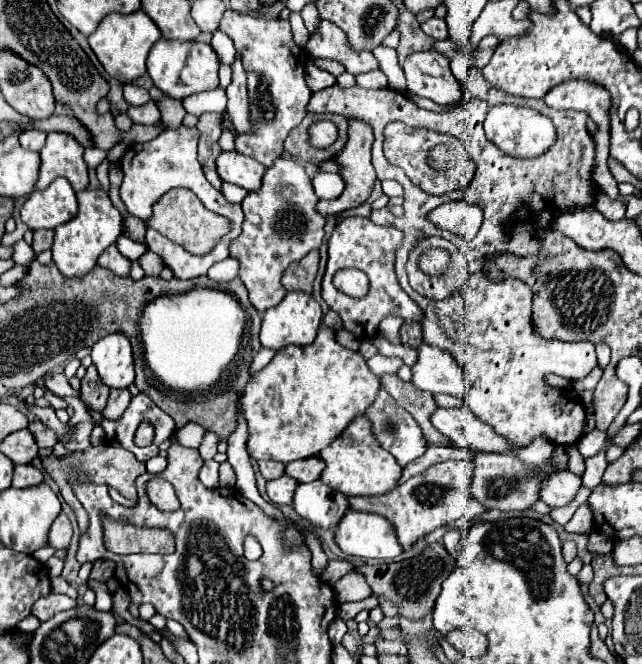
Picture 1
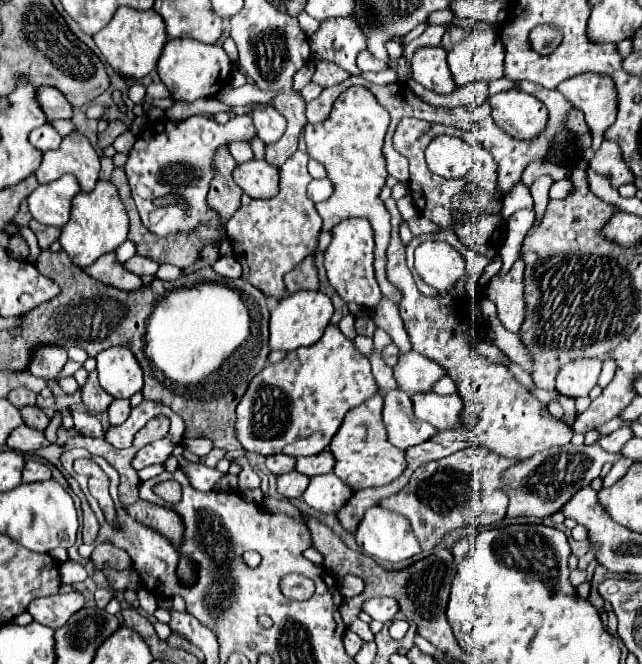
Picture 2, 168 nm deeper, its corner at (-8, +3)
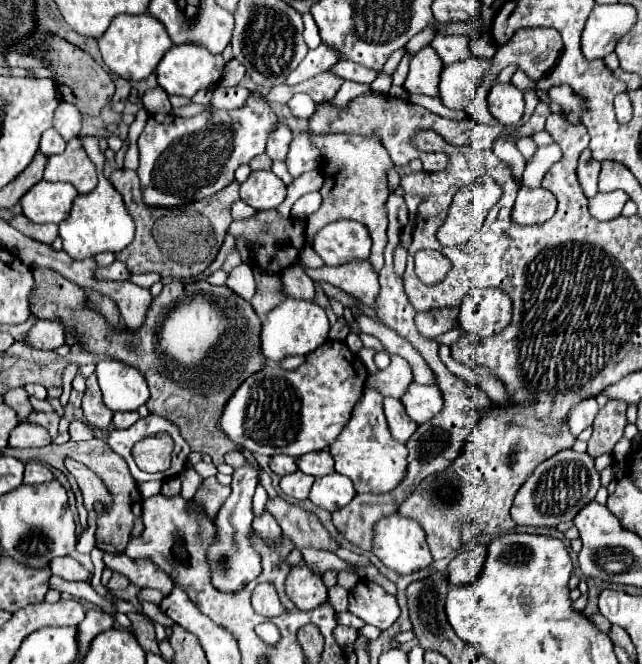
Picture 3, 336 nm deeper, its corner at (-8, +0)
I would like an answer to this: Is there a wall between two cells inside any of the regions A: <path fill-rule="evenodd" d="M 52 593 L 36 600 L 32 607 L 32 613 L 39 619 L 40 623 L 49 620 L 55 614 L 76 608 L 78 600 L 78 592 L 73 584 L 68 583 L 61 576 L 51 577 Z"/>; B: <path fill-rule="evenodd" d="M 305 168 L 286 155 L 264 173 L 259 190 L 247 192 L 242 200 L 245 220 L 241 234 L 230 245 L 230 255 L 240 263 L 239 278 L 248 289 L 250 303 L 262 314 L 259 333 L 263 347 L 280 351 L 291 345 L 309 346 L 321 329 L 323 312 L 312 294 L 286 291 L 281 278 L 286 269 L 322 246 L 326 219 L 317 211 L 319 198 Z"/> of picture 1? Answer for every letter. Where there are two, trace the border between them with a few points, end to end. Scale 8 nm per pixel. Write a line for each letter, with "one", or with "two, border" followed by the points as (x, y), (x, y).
A: two, border (52, 593), (64, 593), (77, 599)
B: two, border (287, 291), (278, 303), (268, 307), (261, 313)

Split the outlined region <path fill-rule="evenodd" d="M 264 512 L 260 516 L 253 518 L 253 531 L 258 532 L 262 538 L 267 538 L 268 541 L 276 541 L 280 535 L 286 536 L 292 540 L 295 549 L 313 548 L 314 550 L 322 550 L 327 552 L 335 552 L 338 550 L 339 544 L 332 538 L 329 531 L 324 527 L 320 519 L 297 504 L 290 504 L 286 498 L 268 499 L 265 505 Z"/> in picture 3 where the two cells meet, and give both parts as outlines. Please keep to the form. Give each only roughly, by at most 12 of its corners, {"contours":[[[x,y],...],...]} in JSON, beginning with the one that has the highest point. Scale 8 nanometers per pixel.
{"contours":[[[278,496],[265,509],[295,549],[335,552],[315,514]],[[264,509],[252,522],[253,531],[268,541],[282,533],[272,513]]]}

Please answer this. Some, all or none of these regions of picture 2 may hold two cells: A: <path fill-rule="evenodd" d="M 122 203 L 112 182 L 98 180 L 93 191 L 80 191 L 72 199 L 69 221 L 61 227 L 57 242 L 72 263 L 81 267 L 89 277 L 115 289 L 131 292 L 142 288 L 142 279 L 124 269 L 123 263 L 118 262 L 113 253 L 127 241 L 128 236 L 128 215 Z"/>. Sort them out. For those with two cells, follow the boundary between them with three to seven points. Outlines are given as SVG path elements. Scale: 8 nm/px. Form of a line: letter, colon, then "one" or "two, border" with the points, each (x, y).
A: two, border (112, 252), (106, 252), (98, 256), (90, 264), (82, 268)

